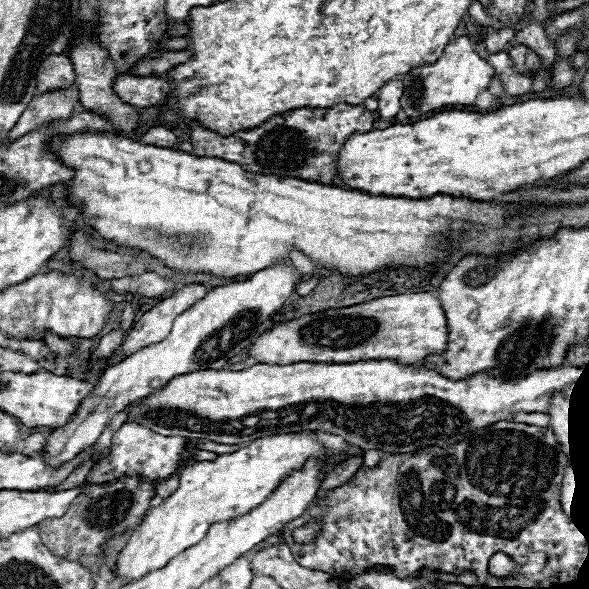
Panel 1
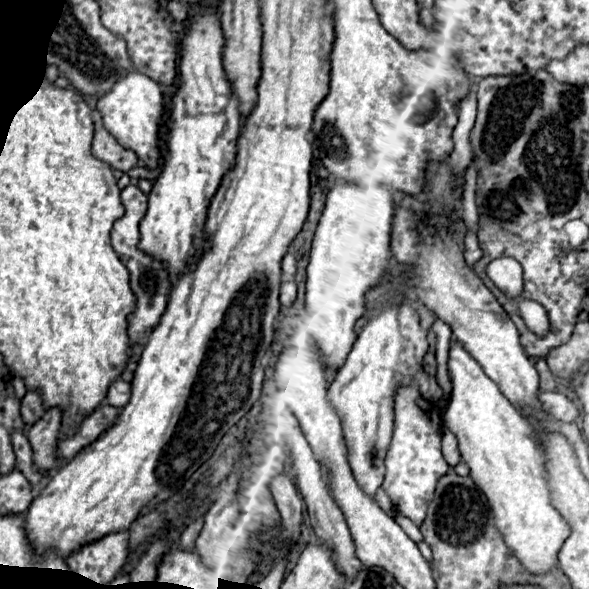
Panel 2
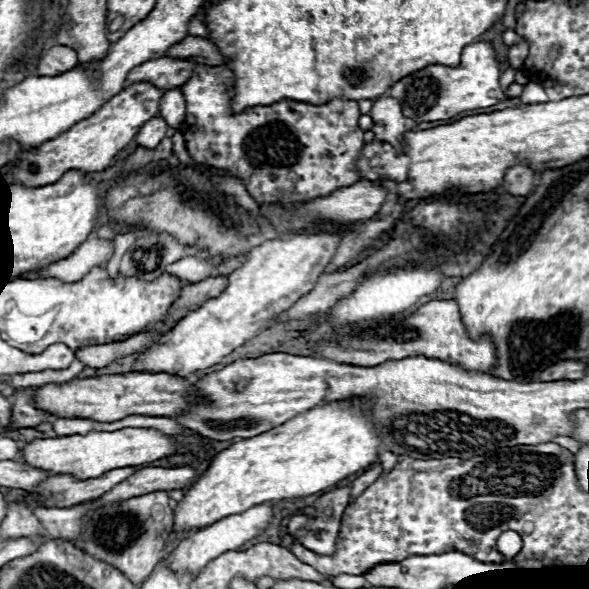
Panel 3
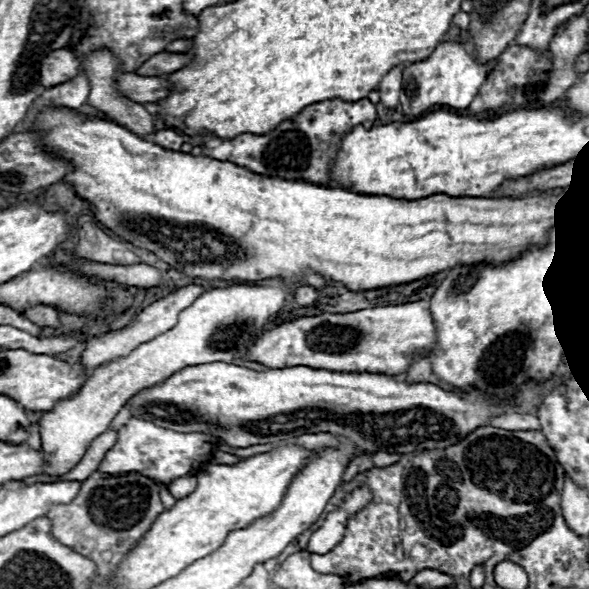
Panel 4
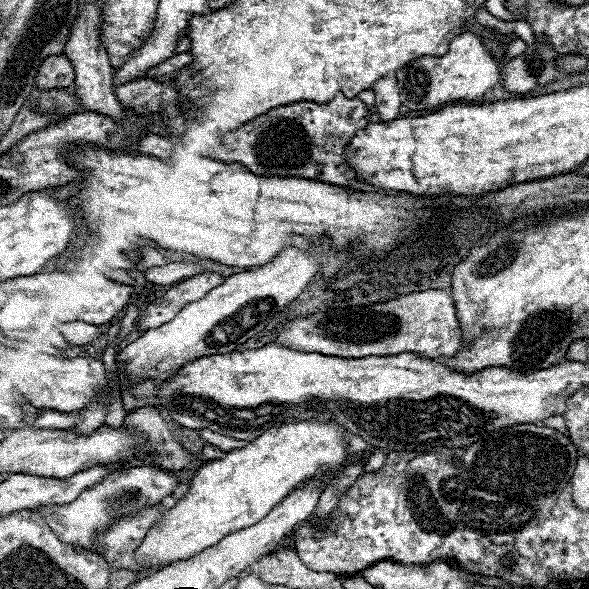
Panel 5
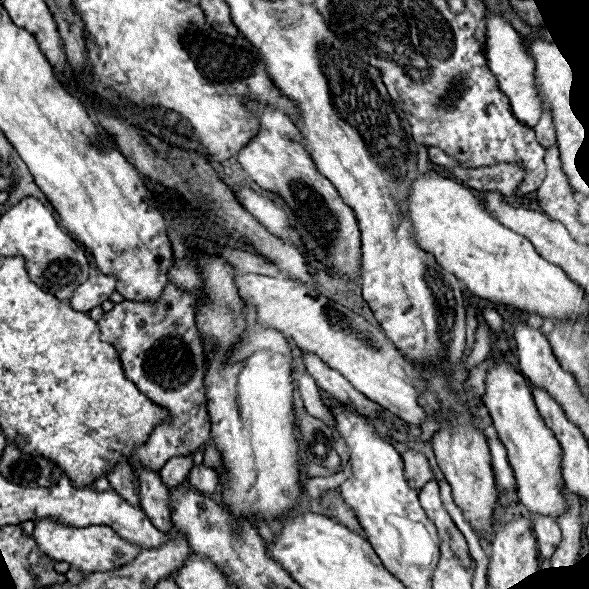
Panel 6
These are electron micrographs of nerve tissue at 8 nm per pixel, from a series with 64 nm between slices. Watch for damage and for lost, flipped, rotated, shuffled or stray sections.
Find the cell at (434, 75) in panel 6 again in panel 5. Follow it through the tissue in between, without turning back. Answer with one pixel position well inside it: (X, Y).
(519, 504)

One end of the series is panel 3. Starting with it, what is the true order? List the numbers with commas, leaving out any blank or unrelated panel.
3, 6, 5, 1, 4, 2

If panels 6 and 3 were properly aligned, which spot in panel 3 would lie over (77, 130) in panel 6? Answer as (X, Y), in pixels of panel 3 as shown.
(540, 159)

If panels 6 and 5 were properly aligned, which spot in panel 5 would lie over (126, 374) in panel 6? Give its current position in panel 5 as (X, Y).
(291, 102)

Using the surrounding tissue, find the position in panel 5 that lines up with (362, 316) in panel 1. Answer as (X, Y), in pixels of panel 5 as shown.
(375, 312)

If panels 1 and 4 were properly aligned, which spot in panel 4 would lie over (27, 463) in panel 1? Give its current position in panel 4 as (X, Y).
(32, 450)

